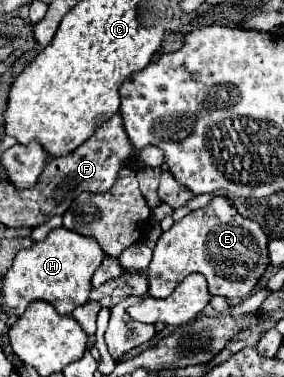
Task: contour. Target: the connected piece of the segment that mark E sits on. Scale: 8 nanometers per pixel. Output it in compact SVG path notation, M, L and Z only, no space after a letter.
M215 197L207 209L191 211L159 237L147 269L149 295L157 299L169 297L187 275L203 273L213 295L247 297L267 269L267 261L267 235L261 225L241 217L227 199Z

